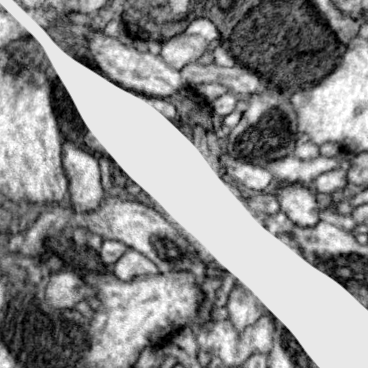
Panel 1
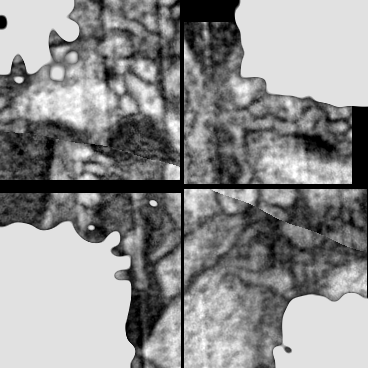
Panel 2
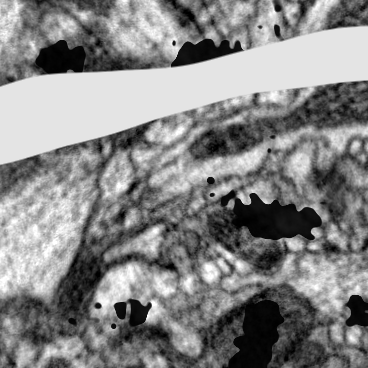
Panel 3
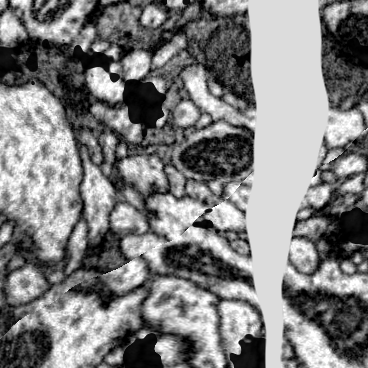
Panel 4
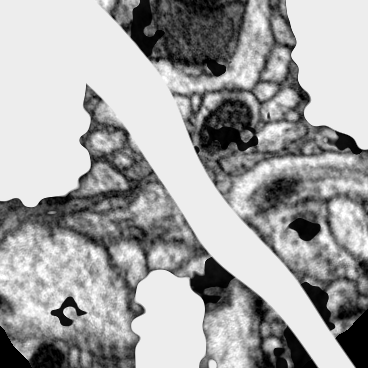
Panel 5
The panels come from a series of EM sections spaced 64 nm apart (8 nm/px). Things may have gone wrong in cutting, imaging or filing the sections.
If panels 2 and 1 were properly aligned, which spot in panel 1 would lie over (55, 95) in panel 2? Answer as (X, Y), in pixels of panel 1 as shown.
(356, 88)

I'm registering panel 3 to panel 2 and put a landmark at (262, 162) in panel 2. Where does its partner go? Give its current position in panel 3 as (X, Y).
(199, 113)

